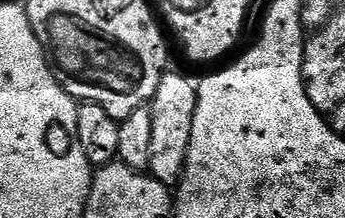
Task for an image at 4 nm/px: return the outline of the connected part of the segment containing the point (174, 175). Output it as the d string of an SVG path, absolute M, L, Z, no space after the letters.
M167 73L159 81L159 89L151 104L151 165L148 174L164 187L173 189L185 176L187 149L191 145L191 125L197 104L197 83L185 75Z

